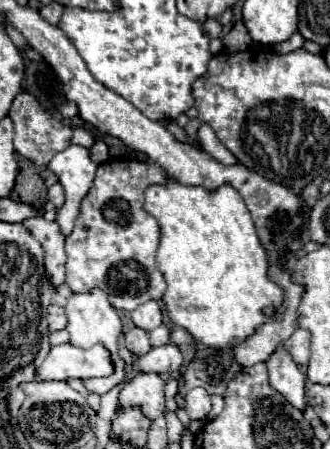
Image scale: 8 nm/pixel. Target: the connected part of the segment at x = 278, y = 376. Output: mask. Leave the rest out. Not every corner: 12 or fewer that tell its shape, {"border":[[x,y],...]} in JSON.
{"border":[[279,345],[267,359],[269,383],[297,409],[305,375]]}

